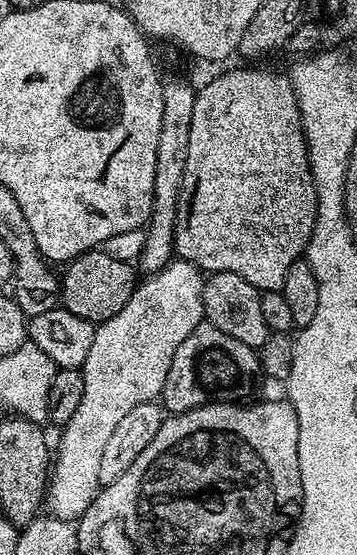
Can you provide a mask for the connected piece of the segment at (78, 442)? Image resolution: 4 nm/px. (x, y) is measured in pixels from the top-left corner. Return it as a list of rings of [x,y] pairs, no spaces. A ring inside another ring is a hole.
[[[171,261],[162,271],[152,272],[146,281],[138,282],[131,293],[131,301],[115,313],[106,323],[100,324],[93,332],[91,353],[80,368],[83,377],[83,401],[79,401],[79,410],[71,416],[71,421],[60,428],[61,440],[55,443],[55,458],[51,463],[51,474],[47,482],[47,511],[50,516],[68,521],[80,520],[97,495],[99,481],[99,461],[103,457],[103,448],[111,437],[111,432],[135,409],[135,405],[154,402],[160,396],[167,381],[167,369],[171,369],[171,357],[175,349],[187,341],[187,337],[204,320],[203,275],[193,263]]]

